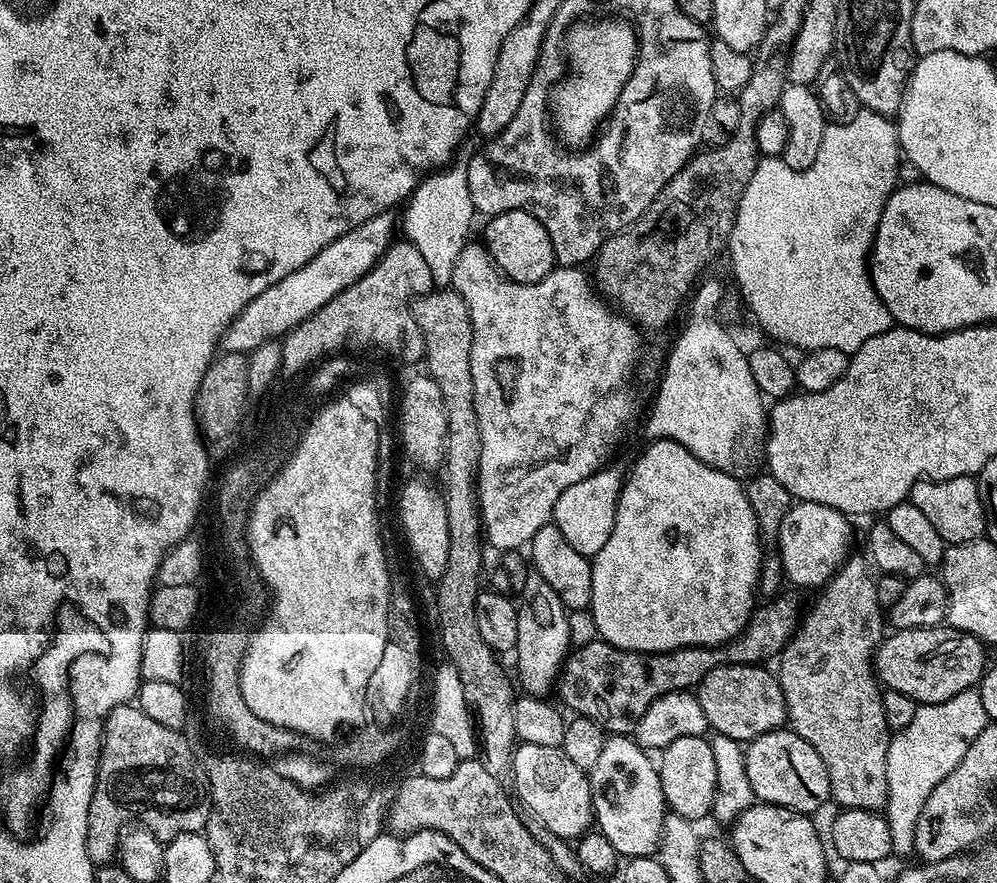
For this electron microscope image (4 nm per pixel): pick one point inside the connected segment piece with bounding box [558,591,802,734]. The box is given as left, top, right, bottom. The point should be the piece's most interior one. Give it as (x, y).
(611, 686)

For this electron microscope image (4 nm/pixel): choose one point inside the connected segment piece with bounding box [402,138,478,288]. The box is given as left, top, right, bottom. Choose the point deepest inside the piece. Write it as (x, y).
(438, 215)

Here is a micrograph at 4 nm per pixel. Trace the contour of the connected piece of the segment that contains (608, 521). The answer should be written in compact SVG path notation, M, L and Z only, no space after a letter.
M606 464L588 478L569 487L555 503L552 522L574 550L589 558L596 556L612 533L617 502L628 472L625 464Z

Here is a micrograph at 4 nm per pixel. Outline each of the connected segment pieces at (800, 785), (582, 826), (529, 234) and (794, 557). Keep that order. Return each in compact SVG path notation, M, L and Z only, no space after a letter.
M787 727L775 728L773 732L747 741L744 765L746 778L750 778L750 786L757 801L793 808L796 812L805 814L816 814L824 803L829 803L832 794L830 778L826 774L822 758L818 758L818 750L814 750L806 738Z
M517 743L516 751L512 753L511 780L515 799L521 805L524 803L532 811L529 813L544 823L546 830L558 834L563 840L575 841L593 827L592 791L588 773L574 766L574 762L566 758L560 747Z
M510 210L491 217L484 228L482 243L488 250L488 256L496 267L516 284L537 284L549 276L557 267L554 246L546 226L526 210Z
M805 500L793 503L782 518L778 555L784 567L784 578L789 585L800 588L816 588L828 583L828 579L844 565L852 548L853 521L843 512L818 502Z

